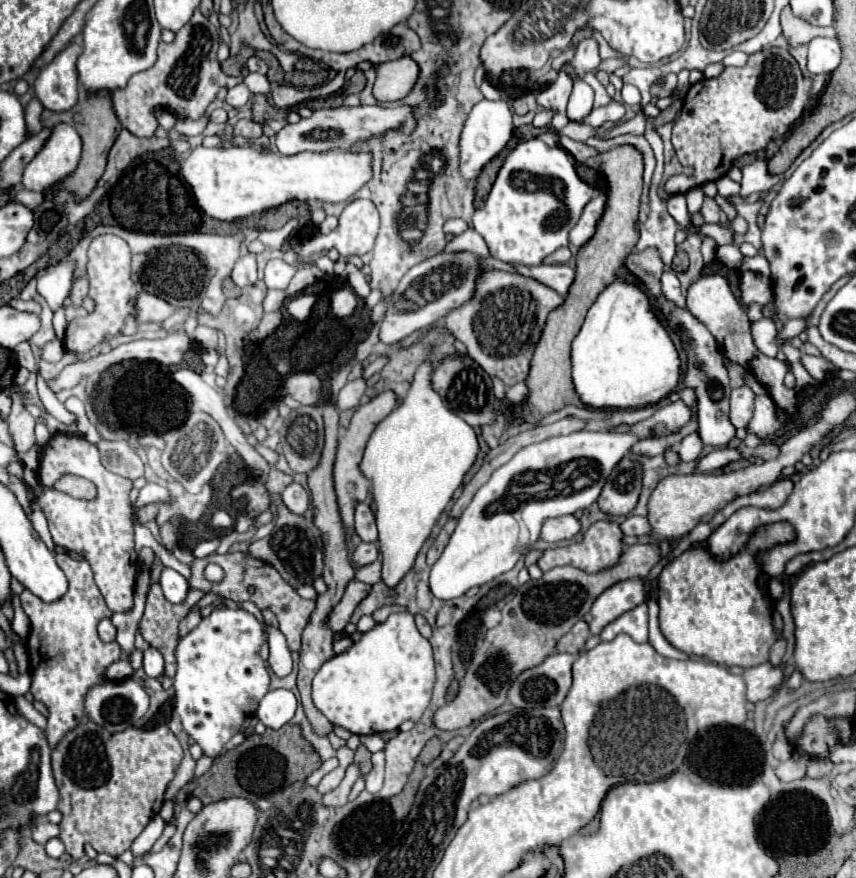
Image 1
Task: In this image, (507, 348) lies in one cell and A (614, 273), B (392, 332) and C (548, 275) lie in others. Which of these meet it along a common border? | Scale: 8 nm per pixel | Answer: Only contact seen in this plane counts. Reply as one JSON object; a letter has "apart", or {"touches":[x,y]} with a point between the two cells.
{"A":{"touches":[541,336]},"B":{"touches":[468,299]},"C":{"touches":[541,283]}}

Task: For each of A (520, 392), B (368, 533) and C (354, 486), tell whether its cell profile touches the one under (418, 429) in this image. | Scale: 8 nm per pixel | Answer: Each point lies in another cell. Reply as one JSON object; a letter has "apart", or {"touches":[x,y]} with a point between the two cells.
{"A":"apart","B":{"touches":[376,526]},"C":{"touches":[365,446]}}

